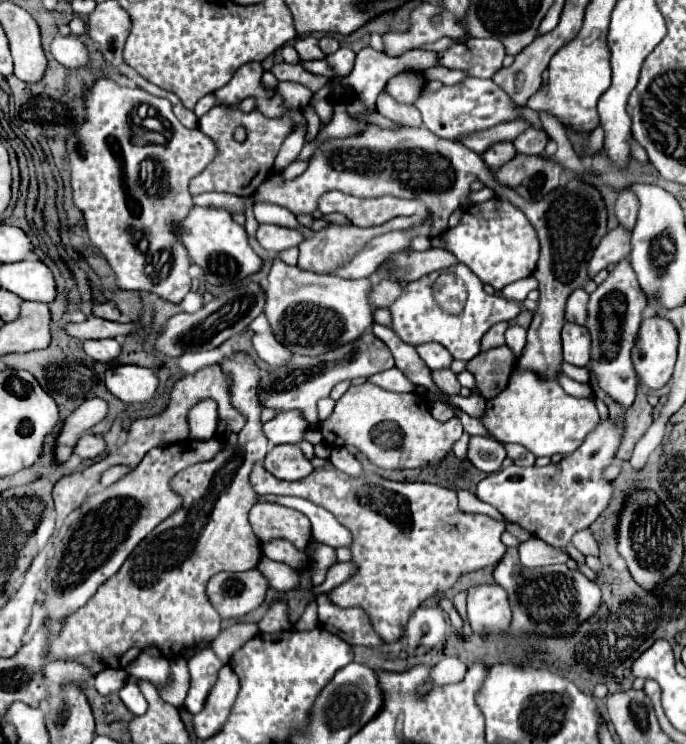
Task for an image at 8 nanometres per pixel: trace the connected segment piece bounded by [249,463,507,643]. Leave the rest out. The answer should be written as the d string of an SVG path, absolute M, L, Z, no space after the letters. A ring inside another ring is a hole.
M255 465L249 483L259 495L273 493L273 495L297 495L315 505L325 507L335 515L335 519L347 527L353 535L351 543L351 563L357 571L343 581L339 587L327 593L329 601L339 607L361 607L369 621L373 623L375 633L381 637L383 643L397 641L401 637L401 629L407 625L409 615L433 595L439 595L455 585L455 581L469 571L477 571L489 565L495 565L505 555L507 547L501 543L501 533L505 525L479 513L465 513L457 505L457 493L439 485L429 483L399 483L385 479L373 471L363 471L359 477L351 477L339 471L335 465L325 465L315 469L311 475L299 481L281 481L273 477L263 465ZM391 505L399 505L397 511L391 515Z

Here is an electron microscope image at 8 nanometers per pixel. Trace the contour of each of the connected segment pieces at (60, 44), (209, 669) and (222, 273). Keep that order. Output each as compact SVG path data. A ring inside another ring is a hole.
M57 35L51 41L51 53L67 69L81 69L89 61L87 47L77 37L73 37L73 35L69 35L69 37Z
M203 649L195 657L189 659L189 673L191 673L191 687L185 699L185 709L189 713L199 713L205 705L205 699L211 687L217 681L217 673L225 663L211 651Z
M193 207L185 221L181 221L179 227L181 243L185 245L189 259L199 265L205 275L213 277L213 285L225 285L225 283L239 283L247 279L249 275L257 273L261 269L259 255L249 247L245 227L237 225L229 211L217 209L217 207ZM211 259L213 259L213 273L211 273Z

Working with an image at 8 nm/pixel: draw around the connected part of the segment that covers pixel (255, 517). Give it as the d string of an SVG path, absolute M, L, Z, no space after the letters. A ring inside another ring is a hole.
M257 503L249 511L249 521L261 541L283 537L297 549L307 547L309 519L295 509L281 507L277 503Z

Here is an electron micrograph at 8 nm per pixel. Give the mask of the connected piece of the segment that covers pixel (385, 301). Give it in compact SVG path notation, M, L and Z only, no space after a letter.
M381 277L381 281L375 283L369 293L369 303L371 307L389 307L399 295L401 295L401 285L397 281Z

